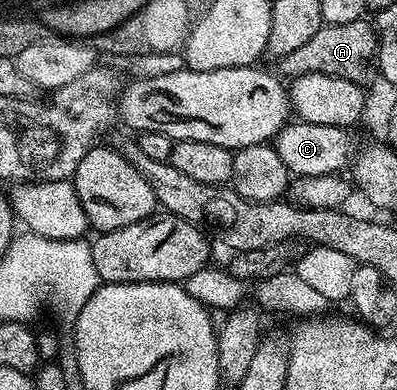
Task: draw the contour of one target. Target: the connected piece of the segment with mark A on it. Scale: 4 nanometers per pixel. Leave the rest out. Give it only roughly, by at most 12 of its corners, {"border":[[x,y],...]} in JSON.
{"border":[[367,20],[323,24],[279,58],[285,78],[311,73],[364,83],[376,64]]}

